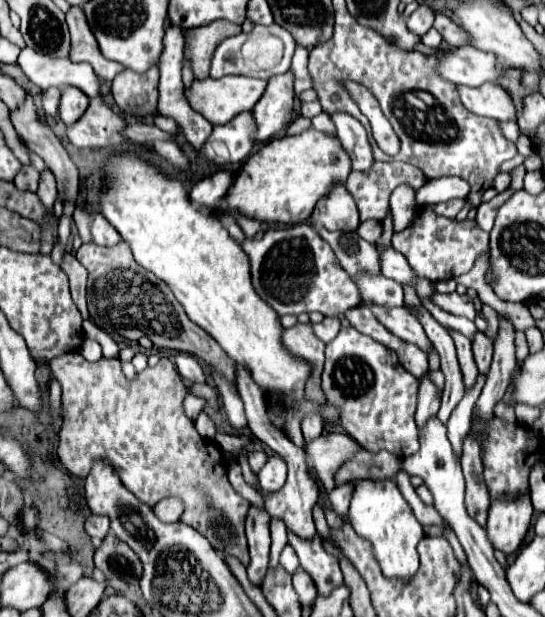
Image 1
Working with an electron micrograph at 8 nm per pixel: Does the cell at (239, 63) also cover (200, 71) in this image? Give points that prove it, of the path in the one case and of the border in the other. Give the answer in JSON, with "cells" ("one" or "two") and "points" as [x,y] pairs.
{"cells":"two","points":[[208,77],[211,60],[219,44],[223,40],[242,32]]}

